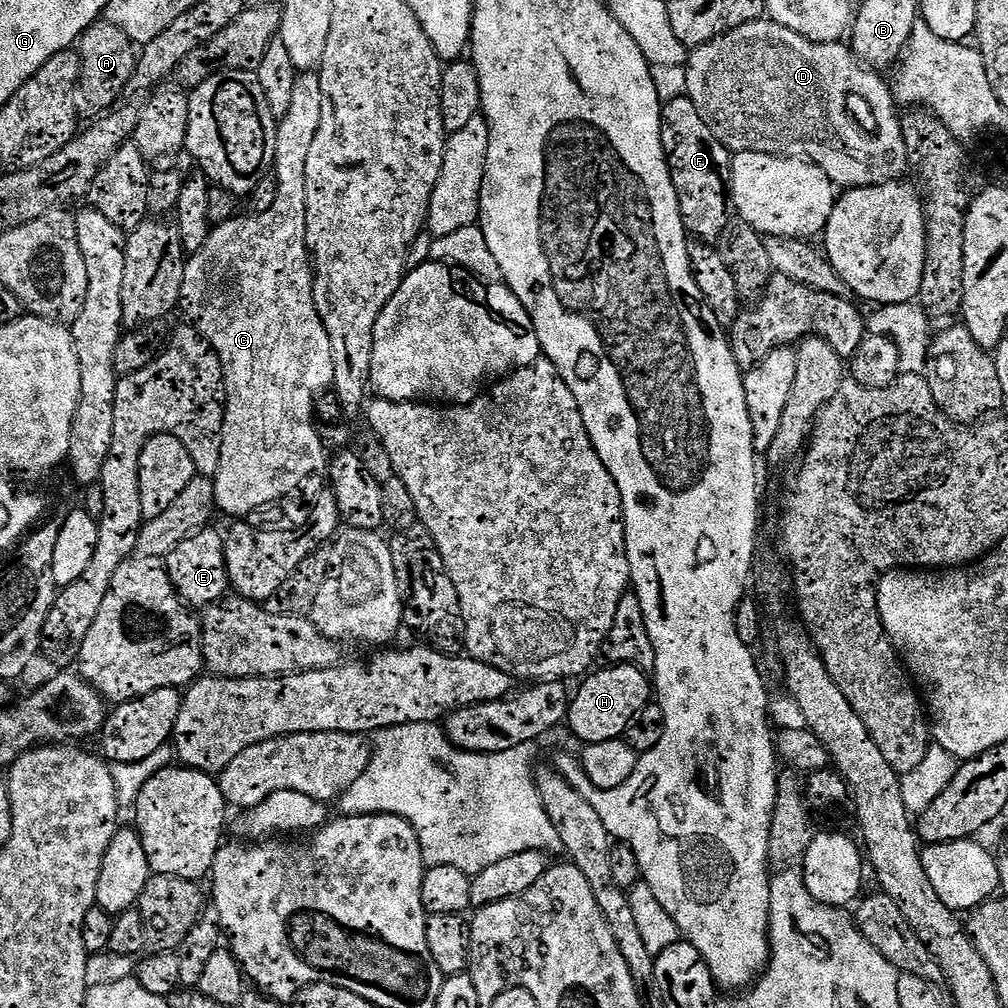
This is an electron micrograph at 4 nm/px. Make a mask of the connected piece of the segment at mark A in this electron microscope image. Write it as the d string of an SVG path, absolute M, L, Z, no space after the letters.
M101 18L80 35L78 55L80 81L76 84L77 113L100 111L103 113L111 109L121 99L119 96L125 95L130 78L134 74L138 55L137 45L133 44L130 38L126 38L126 34L118 30L118 26L114 26L106 18Z

